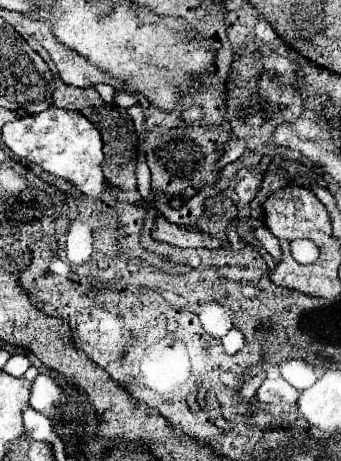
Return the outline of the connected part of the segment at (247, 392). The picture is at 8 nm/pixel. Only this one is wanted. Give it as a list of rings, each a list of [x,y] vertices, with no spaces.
[[[259,374],[259,376],[251,378],[251,380],[247,380],[247,382],[243,384],[243,388],[239,390],[239,396],[241,396],[243,400],[253,398],[253,396],[255,396],[255,392],[257,392],[257,388],[261,386],[261,382],[263,382],[263,380],[265,380],[265,374]]]

